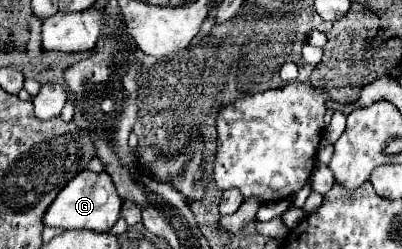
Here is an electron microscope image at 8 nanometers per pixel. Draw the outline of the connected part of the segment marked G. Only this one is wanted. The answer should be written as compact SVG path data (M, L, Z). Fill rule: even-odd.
M82 171L78 173L52 201L44 215L46 227L62 227L62 229L90 229L98 233L106 233L112 229L112 225L120 217L122 199L106 171L94 173L94 171Z

